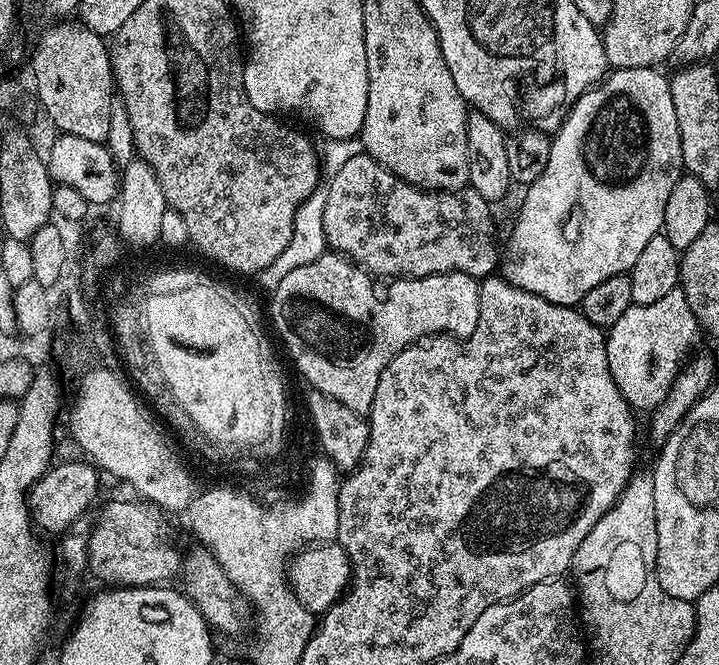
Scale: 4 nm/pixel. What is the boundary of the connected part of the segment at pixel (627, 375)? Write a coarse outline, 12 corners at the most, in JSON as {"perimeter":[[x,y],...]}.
{"perimeter":[[679,286],[607,329],[622,398],[651,414],[701,335]]}

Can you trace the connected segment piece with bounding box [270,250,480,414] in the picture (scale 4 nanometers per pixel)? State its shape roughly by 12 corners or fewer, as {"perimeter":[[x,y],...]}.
{"perimeter":[[325,250],[271,289],[315,391],[366,414],[423,336],[478,326],[480,280],[385,282]]}

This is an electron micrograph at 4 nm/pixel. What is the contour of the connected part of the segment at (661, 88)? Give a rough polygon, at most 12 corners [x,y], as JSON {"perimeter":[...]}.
{"perimeter":[[669,77],[574,102],[499,275],[579,305],[661,235],[684,172]]}

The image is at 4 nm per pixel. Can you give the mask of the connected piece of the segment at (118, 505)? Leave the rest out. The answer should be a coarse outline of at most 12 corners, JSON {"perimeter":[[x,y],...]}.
{"perimeter":[[116,500],[88,538],[108,586],[160,586],[182,554],[161,509]]}

